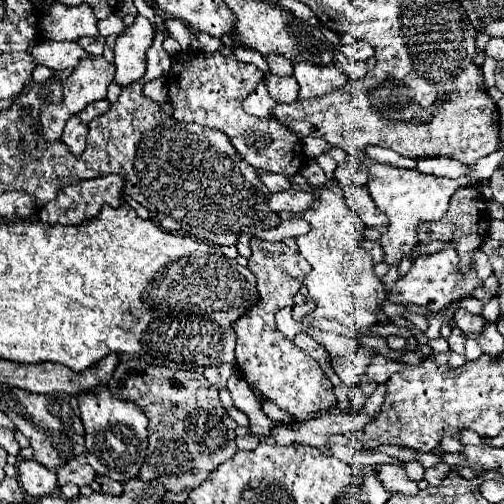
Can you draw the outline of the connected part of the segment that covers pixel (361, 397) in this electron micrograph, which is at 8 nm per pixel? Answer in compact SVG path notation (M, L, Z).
M349 386L349 398L351 398L351 408L355 408L357 412L361 412L361 408L367 402L367 396L357 386Z

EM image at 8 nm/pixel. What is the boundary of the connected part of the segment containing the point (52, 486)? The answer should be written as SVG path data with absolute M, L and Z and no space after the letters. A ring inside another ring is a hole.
M23 460L17 468L19 482L29 496L33 496L33 498L49 496L57 490L55 472L45 470L45 466L37 464L35 460Z

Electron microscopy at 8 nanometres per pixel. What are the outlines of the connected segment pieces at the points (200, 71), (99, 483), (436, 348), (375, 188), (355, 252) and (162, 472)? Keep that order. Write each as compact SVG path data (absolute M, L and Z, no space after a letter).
M183 54L173 56L173 68L167 74L169 104L173 106L173 118L179 122L197 122L207 128L225 132L239 154L257 170L269 170L285 176L295 176L305 164L305 152L297 134L269 118L255 118L243 112L241 102L263 80L263 72L255 64L239 62L237 58L207 54Z
M97 476L93 482L91 482L91 488L95 492L103 492L107 496L121 496L123 494L123 484L121 482L115 482L111 478L105 478L105 476Z
M433 338L433 340L427 340L427 346L431 348L431 354L433 356L439 356L439 354L449 354L449 346L447 346L447 340L445 338Z
M371 164L369 166L369 180L367 180L367 188L369 194L375 202L375 206L385 212L387 216L387 230L379 236L379 244L385 250L385 262L391 267L398 267L404 256L417 246L417 230L421 224L433 222L433 220L441 220L449 198L453 196L453 192L465 184L475 184L469 176L461 176L457 180L449 180L449 178L439 178L433 174L421 174L415 168L413 170L405 170L405 168L395 168L389 164Z
M319 156L317 164L327 174L327 184L321 188L321 194L317 202L303 214L303 218L311 224L311 230L307 236L299 236L299 252L307 258L311 264L311 272L305 276L305 286L309 290L309 296L315 302L315 310L305 316L307 322L329 318L337 320L339 324L347 326L349 330L361 334L361 330L367 330L371 326L377 326L377 314L381 312L381 306L377 304L375 296L379 294L379 280L373 276L373 260L367 250L359 246L359 240L363 236L363 222L355 212L349 210L343 190L339 182L333 176L335 160L331 156Z
M129 358L115 368L109 392L121 400L133 400L149 420L149 448L137 474L143 482L157 480L169 492L191 490L237 452L237 422L229 418L219 392L205 380L203 372L165 368Z

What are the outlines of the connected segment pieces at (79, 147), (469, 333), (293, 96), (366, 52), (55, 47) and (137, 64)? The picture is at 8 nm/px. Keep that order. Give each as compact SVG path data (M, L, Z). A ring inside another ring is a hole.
M73 114L73 116L67 120L67 124L65 124L65 128L63 128L63 142L69 146L71 154L81 154L81 152L85 150L87 132L89 132L87 124L83 124L77 114Z
M459 308L459 310L455 312L455 316L453 316L453 324L455 324L457 328L461 328L467 338L477 338L479 332L481 332L481 326L483 326L485 322L483 322L481 316L475 316L475 314L467 312L465 308Z
M275 74L265 76L267 82L267 92L277 104L291 104L297 102L297 80L293 76L281 78Z
M355 40L353 44L345 46L345 52L347 52L347 58L349 58L349 60L355 60L355 62L363 60L363 62L365 62L365 60L369 60L369 58L373 56L373 46L367 44L367 42Z
M45 40L37 50L33 50L33 58L37 58L43 66L53 70L65 70L77 66L81 58L87 58L89 52L83 50L77 42L51 42Z
M137 16L131 26L117 36L115 44L115 80L121 86L137 82L145 74L145 54L151 48L155 30L149 20Z

